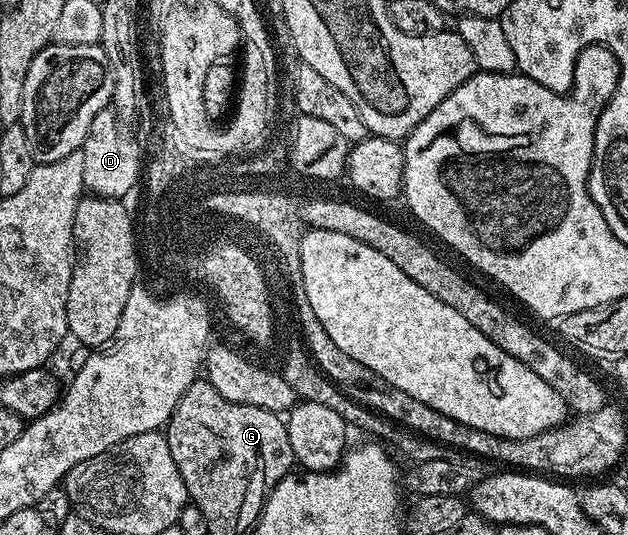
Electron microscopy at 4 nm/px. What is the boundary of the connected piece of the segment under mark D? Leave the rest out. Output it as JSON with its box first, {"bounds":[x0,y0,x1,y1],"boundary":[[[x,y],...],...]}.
{"bounds":[82,106,142,200],"boundary":[[[111,106],[104,107],[102,113],[90,121],[90,130],[86,132],[82,153],[82,181],[85,192],[101,199],[123,200],[142,179],[142,157],[140,147],[124,132],[125,124],[116,116]]]}

